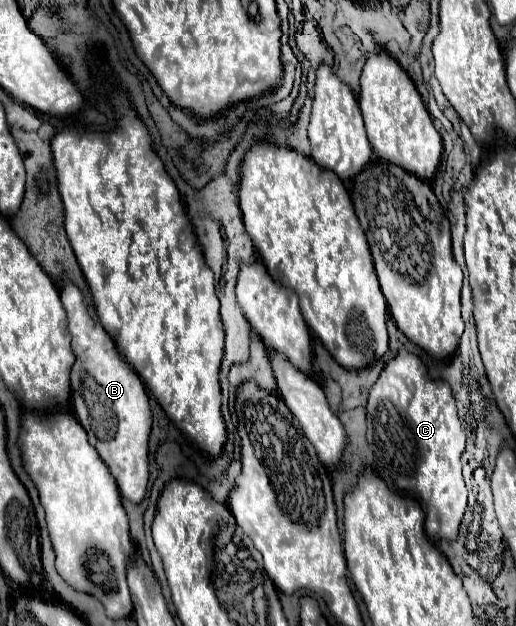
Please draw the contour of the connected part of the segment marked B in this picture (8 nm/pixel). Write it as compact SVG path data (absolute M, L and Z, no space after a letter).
M66 281L64 287L60 289L60 299L68 315L68 329L72 335L72 349L76 355L76 363L72 367L72 403L78 421L88 433L90 443L96 447L98 455L102 461L108 465L110 473L114 475L120 495L132 503L140 503L144 499L146 487L148 487L148 437L150 437L150 425L152 425L152 415L150 415L150 405L148 405L148 395L144 389L142 379L136 375L136 371L122 359L122 355L116 351L114 341L110 335L106 335L104 327L100 323L94 323L94 319L88 313L88 307L84 305L84 297L80 289Z

